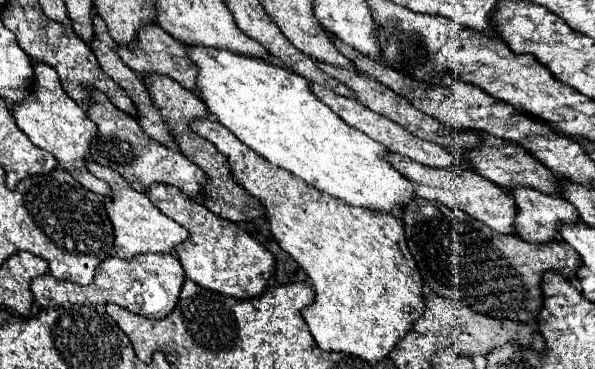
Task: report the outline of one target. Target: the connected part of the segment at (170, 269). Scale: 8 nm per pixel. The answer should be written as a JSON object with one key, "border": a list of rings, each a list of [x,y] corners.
{"border":[[[138,254],[130,260],[108,256],[106,260],[102,260],[102,264],[98,264],[94,282],[88,286],[78,286],[68,280],[56,280],[50,274],[42,274],[32,280],[30,292],[34,294],[36,302],[42,308],[62,306],[64,302],[74,302],[74,304],[112,302],[146,318],[162,318],[174,310],[182,284],[184,284],[184,270],[174,254]]]}

